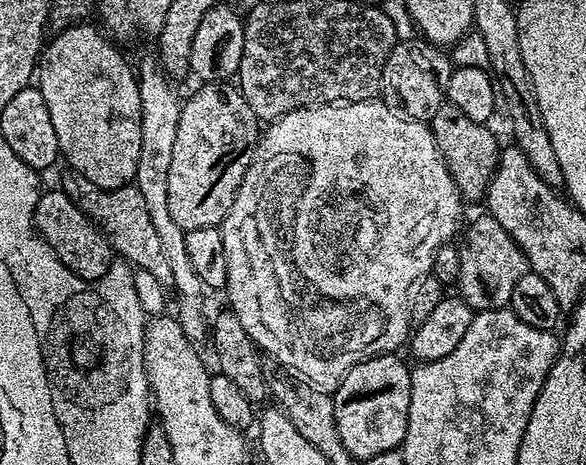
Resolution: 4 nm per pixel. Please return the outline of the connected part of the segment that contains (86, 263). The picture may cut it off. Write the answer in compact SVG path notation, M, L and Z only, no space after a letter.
M61 190L43 191L34 207L34 231L42 237L58 256L58 261L70 272L75 272L82 280L98 280L112 263L110 241L98 231L79 210L77 203L69 200Z

